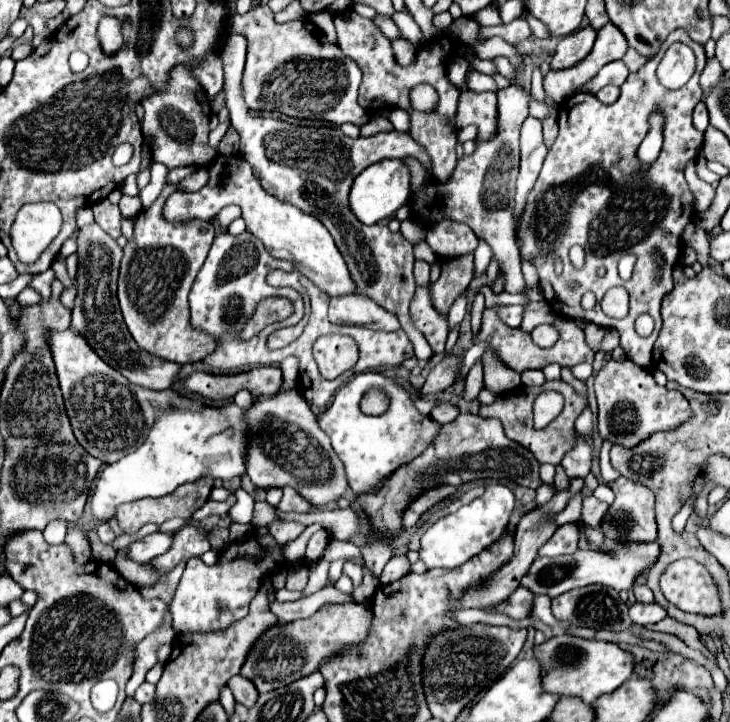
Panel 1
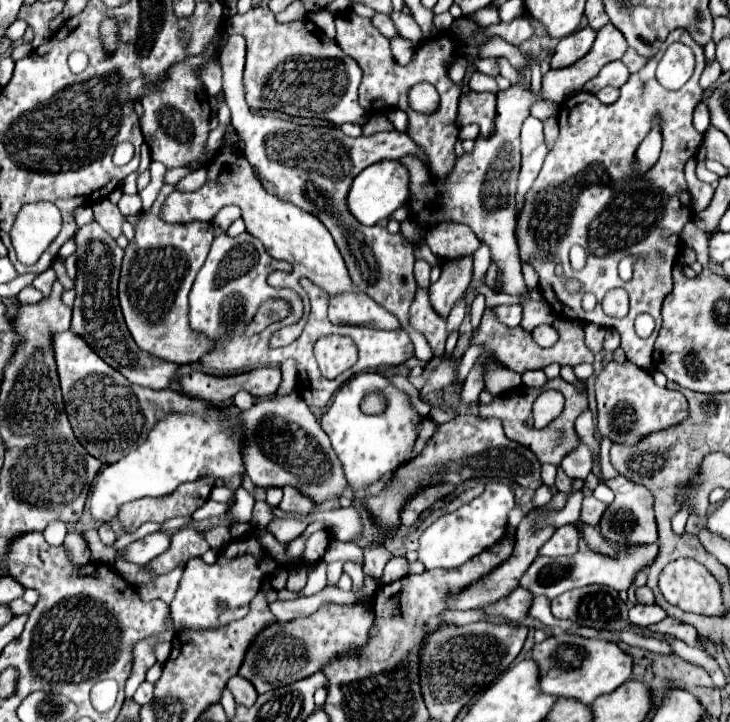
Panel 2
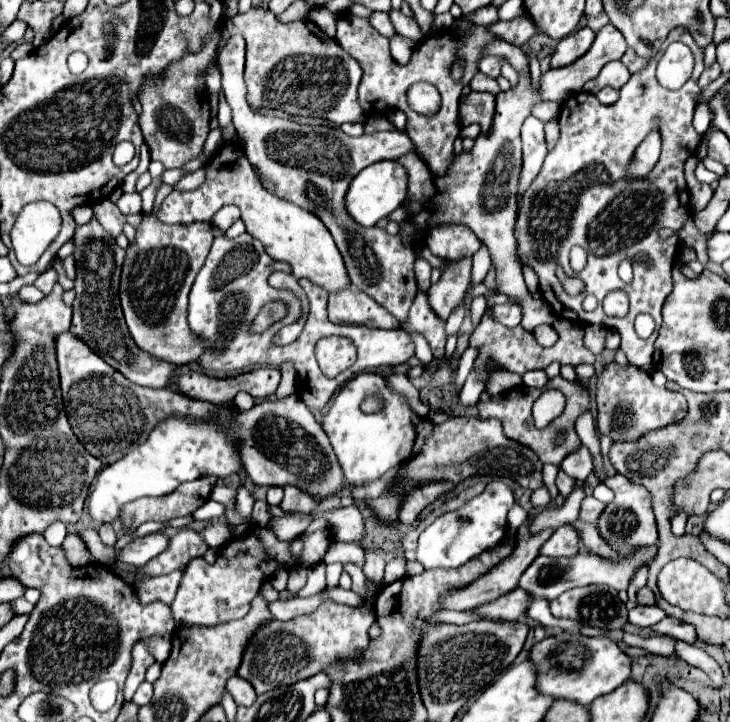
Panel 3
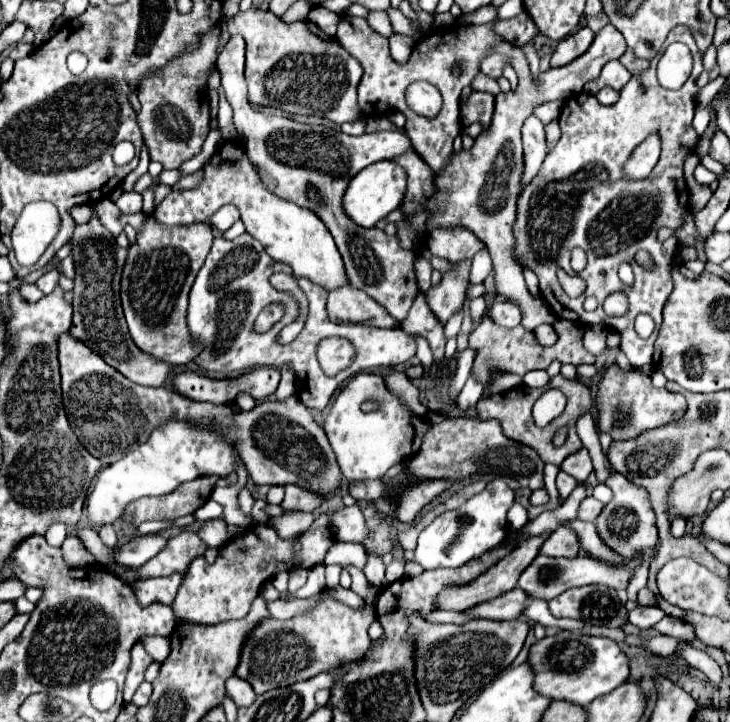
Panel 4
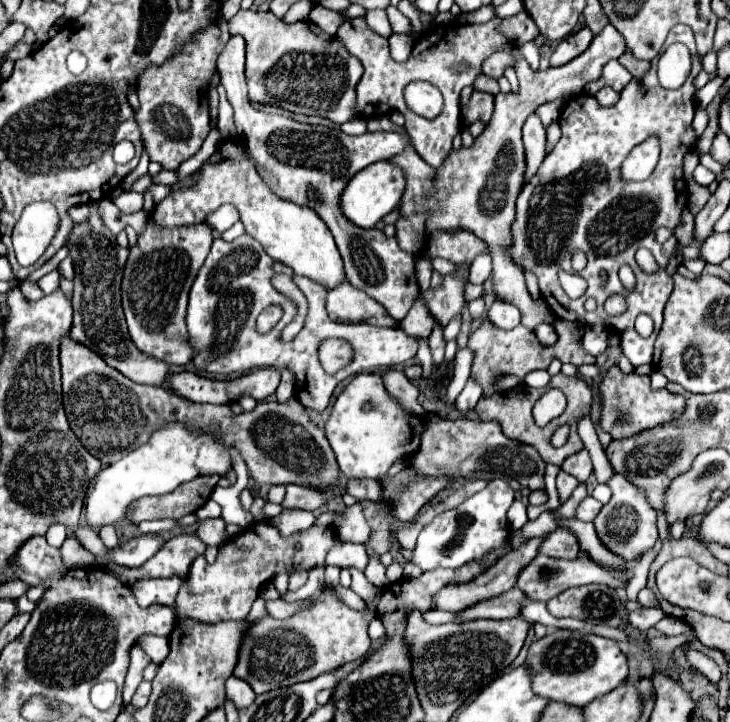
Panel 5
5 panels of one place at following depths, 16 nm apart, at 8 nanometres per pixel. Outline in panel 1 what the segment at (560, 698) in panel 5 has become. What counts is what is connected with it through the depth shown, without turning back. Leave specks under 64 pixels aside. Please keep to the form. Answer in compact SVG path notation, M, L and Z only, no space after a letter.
M554 636L540 646L534 646L534 656L542 662L542 686L546 692L560 696L580 696L584 702L592 704L596 698L614 692L622 686L636 668L636 658L632 652L622 650L618 644L582 640L574 636Z

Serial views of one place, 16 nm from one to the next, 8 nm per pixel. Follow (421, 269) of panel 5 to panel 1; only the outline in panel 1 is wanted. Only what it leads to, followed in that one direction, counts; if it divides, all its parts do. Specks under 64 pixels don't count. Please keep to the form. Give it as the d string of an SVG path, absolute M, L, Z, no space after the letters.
M416 260L416 264L414 264L414 276L416 276L416 282L420 286L428 284L430 282L430 264L424 262L424 260Z

